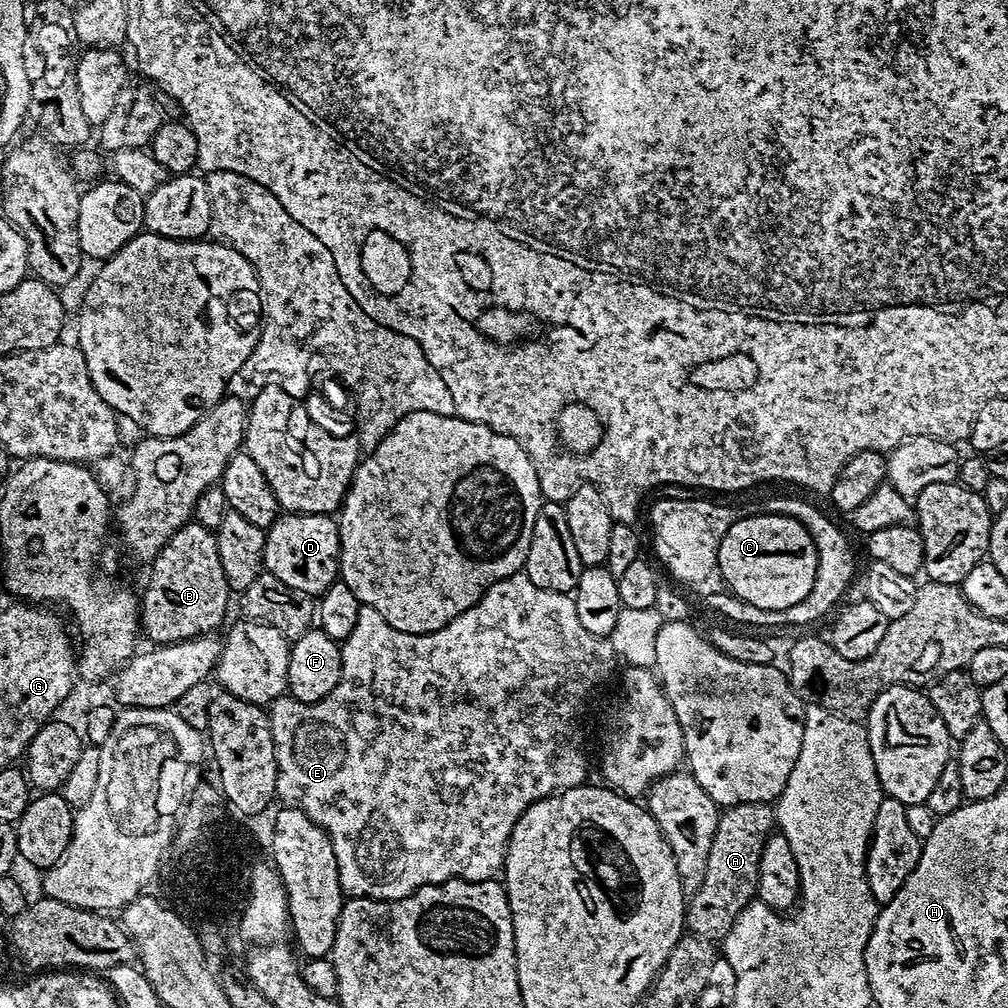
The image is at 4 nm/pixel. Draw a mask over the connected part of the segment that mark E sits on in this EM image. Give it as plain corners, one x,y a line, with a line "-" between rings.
523,571
515,572
507,580
494,582
489,588
484,589
483,598
474,606
470,606
470,610
466,610
461,616
454,618
446,626
442,626
442,630
434,630
426,634
410,634
402,630
394,630
394,626
390,626
390,622
386,622
386,618
382,618
382,614
378,614
378,610
362,606
358,610
358,622
354,625
350,638
342,641
340,657
342,658
342,674
340,675
338,686
334,686
334,690
329,696
313,704
307,704
306,702
293,700
291,696
285,694
280,699
273,700
270,705
274,750
276,751
276,765
278,766
276,794
281,801
284,799
284,802
291,802
295,807
302,809
328,835
330,842
334,846
334,858
338,862
340,886
344,889
345,893
349,897
368,896
372,900
401,900
404,896
409,896
411,892
418,891
422,886
426,886
427,884
445,884
447,880
493,879
503,869
504,855
508,849
510,834
514,830
518,818
522,818
522,814
527,808
534,802
538,802
547,796
552,796
556,792
562,792
566,788
577,788
579,784
585,783
589,779
588,707
591,706
592,699
596,696
596,691
612,675
614,675
613,677
617,675
616,664
618,665
618,657
611,639
607,636
590,634
590,630
586,630
586,626
582,626
582,622
578,618
578,606
575,599
569,593
542,590
542,586
534,586
534,582
530,582
530,578

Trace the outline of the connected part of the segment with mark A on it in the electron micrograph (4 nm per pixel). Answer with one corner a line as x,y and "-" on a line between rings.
742,802
727,805
721,811
714,830
714,842
710,842
706,878
702,878
702,886
698,886
698,890
686,900
684,926
691,935
713,942
723,941
738,914
742,914
747,904
757,899
758,862
762,858
762,846
766,846
768,837
773,835
776,823
772,804

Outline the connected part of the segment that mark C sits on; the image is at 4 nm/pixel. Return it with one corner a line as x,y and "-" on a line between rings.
748,516
738,518
726,530
722,538
722,546
718,550
720,573
724,579
727,591
737,596
737,601
743,602
750,608
761,608
767,612
781,612
790,606
798,606
806,594
814,586
816,577
816,547
802,522
789,516

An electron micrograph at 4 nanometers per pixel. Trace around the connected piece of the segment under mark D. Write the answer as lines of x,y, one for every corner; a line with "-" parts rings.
322,512
281,514
266,530
264,571
282,578
286,586
302,590
314,598
338,579
340,570
340,526

